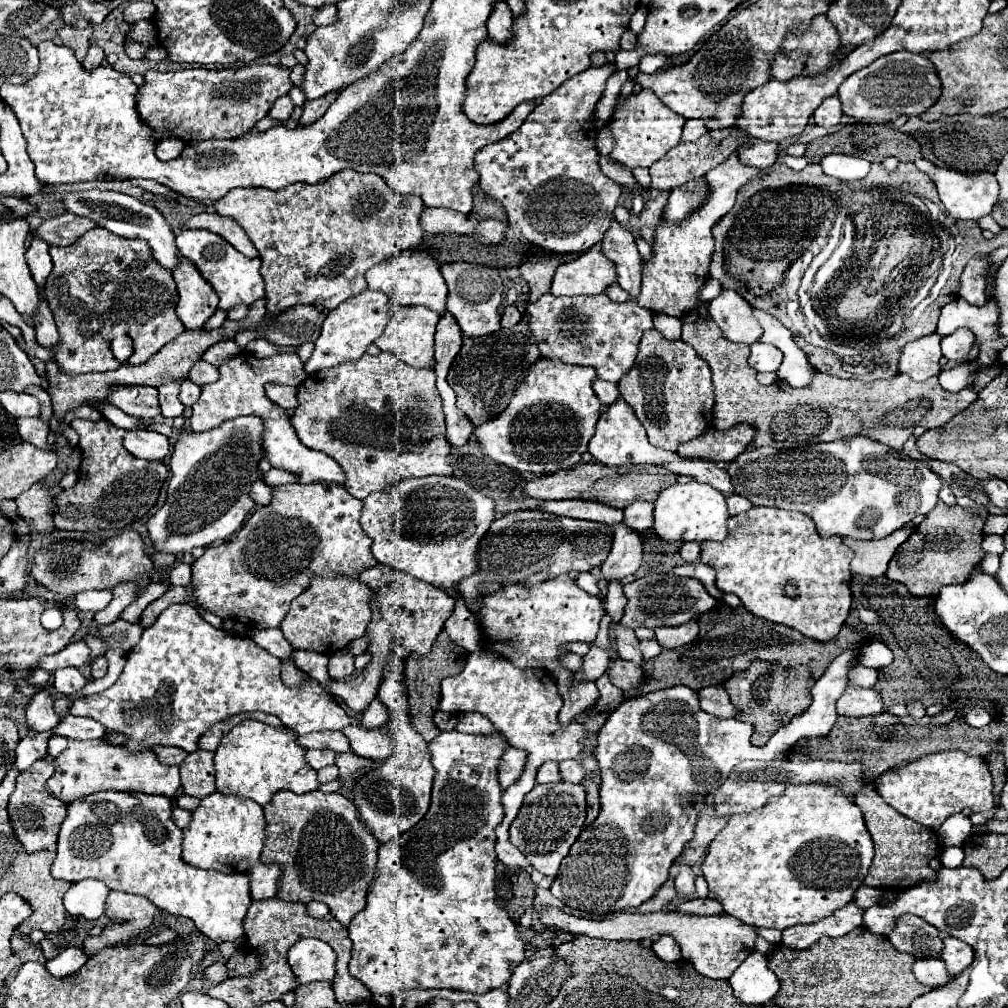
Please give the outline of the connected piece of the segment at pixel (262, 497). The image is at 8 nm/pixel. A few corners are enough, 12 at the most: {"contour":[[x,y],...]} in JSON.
{"contour":[[258,479],[250,497],[258,505],[272,501],[272,489]]}

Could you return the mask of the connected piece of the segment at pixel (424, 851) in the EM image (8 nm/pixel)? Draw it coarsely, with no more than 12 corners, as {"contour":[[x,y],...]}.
{"contour":[[440,733],[430,809],[378,847],[348,971],[488,991],[496,903],[498,735]]}

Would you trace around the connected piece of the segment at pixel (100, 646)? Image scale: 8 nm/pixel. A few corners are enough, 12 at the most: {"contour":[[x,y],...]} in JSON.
{"contour":[[94,635],[84,639],[92,649],[92,659],[106,653],[106,643]]}

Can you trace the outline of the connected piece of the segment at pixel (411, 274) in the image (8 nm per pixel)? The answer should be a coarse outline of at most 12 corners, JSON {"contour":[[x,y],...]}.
{"contour":[[400,251],[366,273],[390,303],[446,311],[440,265]]}

